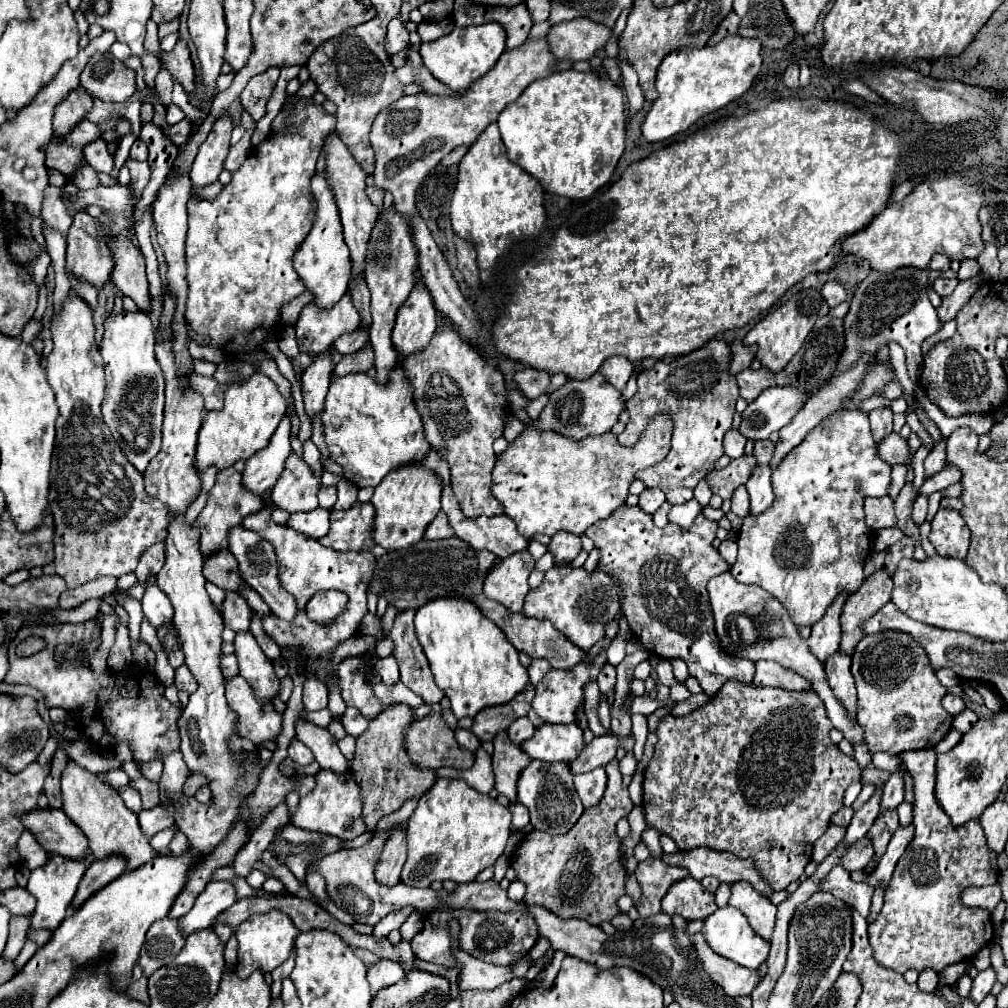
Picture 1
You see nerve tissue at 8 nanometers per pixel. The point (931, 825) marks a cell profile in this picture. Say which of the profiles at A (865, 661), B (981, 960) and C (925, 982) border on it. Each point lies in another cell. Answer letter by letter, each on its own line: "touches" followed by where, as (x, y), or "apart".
A: touches (916, 749)
B: touches (978, 951)
C: touches (930, 968)

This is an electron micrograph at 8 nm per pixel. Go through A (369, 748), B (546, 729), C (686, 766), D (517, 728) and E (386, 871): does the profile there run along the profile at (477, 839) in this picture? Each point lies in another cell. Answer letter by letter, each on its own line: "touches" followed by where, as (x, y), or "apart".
A: touches (428, 789)
B: apart
C: apart
D: apart
E: touches (406, 851)

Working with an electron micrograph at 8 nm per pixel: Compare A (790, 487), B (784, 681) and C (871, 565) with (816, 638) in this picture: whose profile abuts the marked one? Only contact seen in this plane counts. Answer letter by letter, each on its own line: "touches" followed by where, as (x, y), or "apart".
A: touches (828, 606)
B: apart
C: apart

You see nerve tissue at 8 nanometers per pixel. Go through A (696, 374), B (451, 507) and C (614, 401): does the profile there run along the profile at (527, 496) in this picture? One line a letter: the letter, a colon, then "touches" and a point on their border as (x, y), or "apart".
A: touches (670, 445)
B: touches (516, 527)
C: touches (566, 435)

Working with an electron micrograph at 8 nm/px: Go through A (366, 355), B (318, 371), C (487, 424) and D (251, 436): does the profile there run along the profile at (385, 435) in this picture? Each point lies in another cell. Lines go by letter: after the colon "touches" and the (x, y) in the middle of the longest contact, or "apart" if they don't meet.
A: touches (348, 373)
B: touches (326, 395)
C: touches (414, 404)
D: apart

